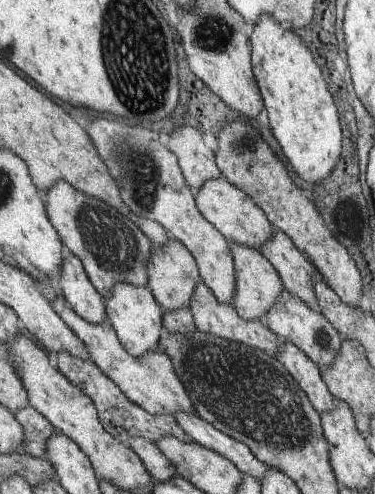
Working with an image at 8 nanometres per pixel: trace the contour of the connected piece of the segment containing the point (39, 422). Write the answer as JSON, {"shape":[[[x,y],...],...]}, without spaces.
{"shape":[[[30,405],[16,413],[17,421],[25,430],[26,445],[24,452],[38,459],[46,458],[46,448],[55,428],[36,409]]]}

